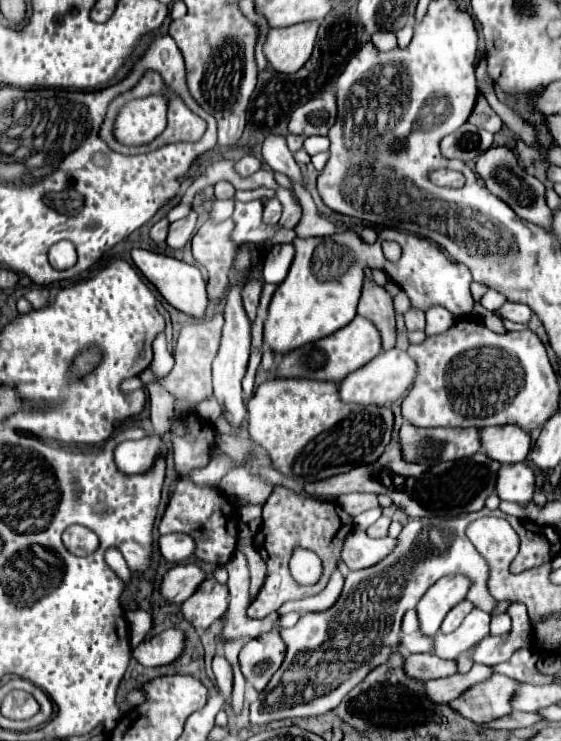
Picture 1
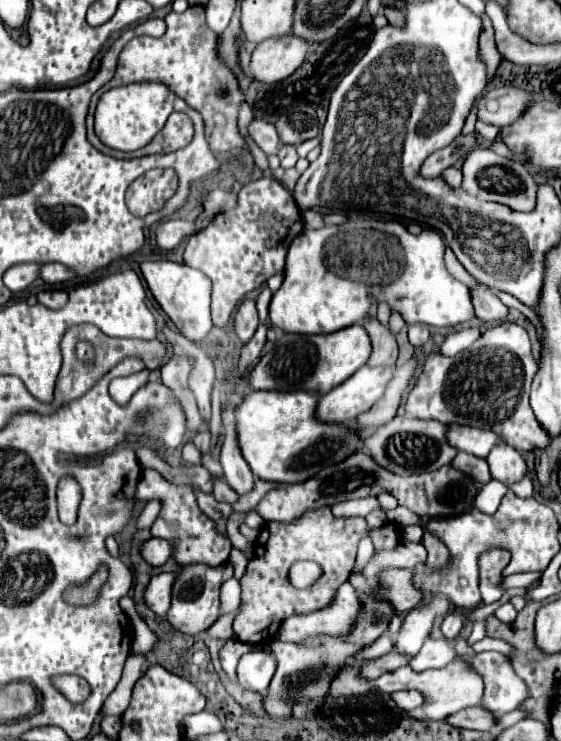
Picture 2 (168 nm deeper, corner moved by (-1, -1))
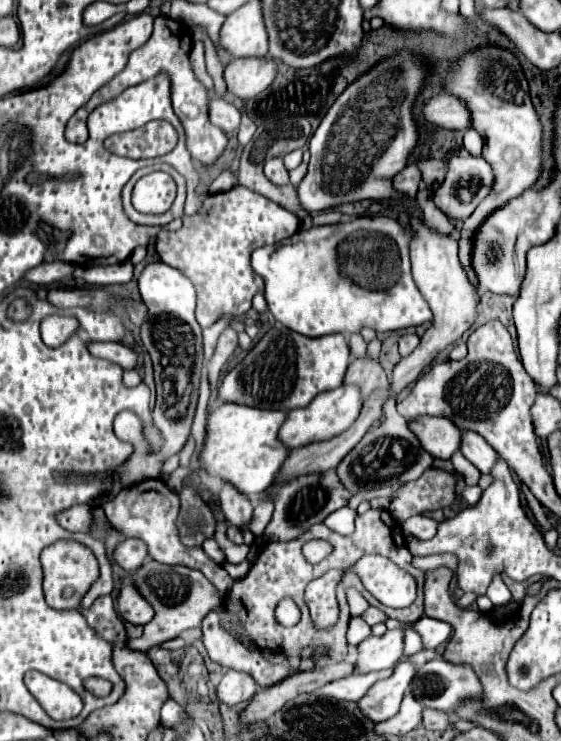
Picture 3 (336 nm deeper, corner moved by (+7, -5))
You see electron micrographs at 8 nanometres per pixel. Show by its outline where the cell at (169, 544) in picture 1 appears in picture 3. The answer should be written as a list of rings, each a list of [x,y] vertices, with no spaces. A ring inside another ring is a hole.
[[[123,539],[115,549],[115,561],[125,571],[137,571],[147,561],[147,545],[141,539]]]

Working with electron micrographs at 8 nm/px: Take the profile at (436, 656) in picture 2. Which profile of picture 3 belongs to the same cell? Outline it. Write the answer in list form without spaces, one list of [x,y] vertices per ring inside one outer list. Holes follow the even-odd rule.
[[[411,661],[399,663],[389,679],[375,683],[369,689],[369,693],[359,701],[361,711],[375,723],[381,723],[397,715],[403,693],[407,691],[413,677],[415,677],[415,665]]]

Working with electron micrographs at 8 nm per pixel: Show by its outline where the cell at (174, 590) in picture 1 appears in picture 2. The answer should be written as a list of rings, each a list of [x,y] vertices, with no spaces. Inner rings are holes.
[[[157,573],[151,577],[147,589],[145,589],[145,605],[155,615],[165,615],[171,601],[171,585],[173,585],[173,573]]]

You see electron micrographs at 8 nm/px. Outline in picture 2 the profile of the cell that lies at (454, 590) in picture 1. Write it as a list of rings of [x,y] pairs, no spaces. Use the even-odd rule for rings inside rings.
[[[435,595],[431,603],[421,603],[419,607],[411,609],[405,617],[403,617],[403,625],[395,637],[395,645],[393,651],[401,653],[401,655],[417,655],[417,651],[421,649],[423,641],[429,637],[431,627],[433,627],[433,619],[435,617],[443,617],[449,609],[449,599],[445,595]]]

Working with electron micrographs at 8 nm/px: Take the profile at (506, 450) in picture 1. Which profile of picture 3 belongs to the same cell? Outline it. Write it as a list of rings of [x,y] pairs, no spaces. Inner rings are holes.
[[[425,417],[411,421],[411,427],[425,451],[435,459],[451,459],[451,455],[461,449],[461,431],[455,423],[449,423],[449,419]]]

